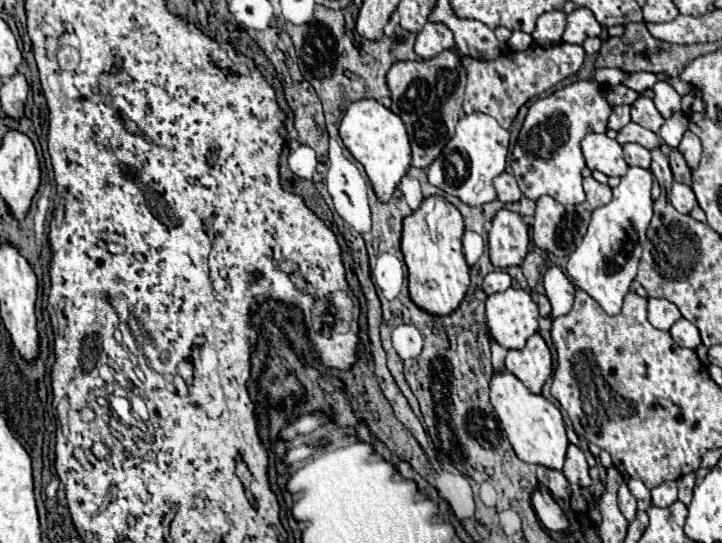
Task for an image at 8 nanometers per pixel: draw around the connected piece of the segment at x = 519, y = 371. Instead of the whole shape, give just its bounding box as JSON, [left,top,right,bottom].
[505,333,551,393]

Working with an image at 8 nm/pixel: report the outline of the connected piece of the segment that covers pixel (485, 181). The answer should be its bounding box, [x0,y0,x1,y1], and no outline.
[427,113,509,207]

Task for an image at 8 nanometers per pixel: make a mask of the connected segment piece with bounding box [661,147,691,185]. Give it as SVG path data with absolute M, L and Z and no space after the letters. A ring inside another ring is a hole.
M663 147L661 149L663 153L669 155L669 165L671 165L671 173L673 173L673 179L677 183L685 183L685 185L691 185L691 171L685 163L685 159L681 157L681 153L673 147Z

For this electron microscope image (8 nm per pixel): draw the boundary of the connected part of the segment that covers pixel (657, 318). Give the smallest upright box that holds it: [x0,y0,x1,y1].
[647,297,681,331]

